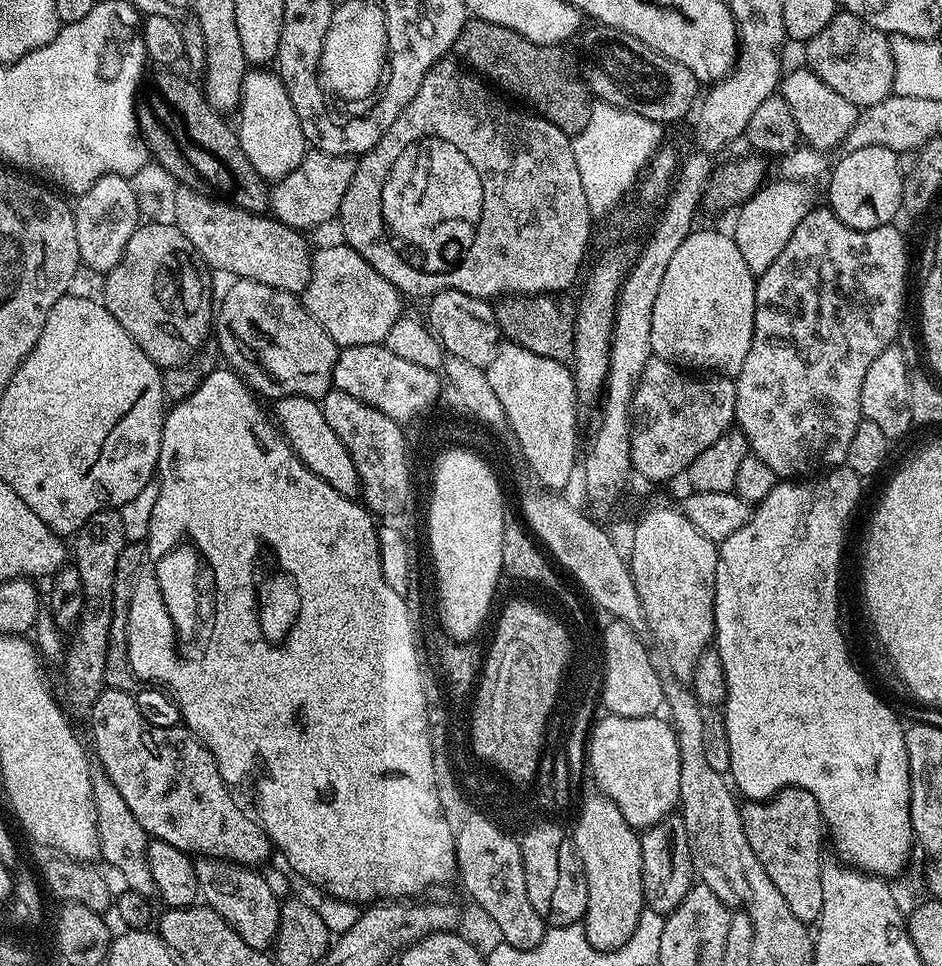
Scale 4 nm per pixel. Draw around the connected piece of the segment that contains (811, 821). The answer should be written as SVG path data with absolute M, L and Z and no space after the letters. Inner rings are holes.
M781 788L769 800L745 803L740 817L750 850L758 854L762 870L766 870L770 882L778 886L778 894L782 894L786 906L790 906L790 914L806 925L815 925L822 914L820 842L826 838L826 825L814 794L805 788Z

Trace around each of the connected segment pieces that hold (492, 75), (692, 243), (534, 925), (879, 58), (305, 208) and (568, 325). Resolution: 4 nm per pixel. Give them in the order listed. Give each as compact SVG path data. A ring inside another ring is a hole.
M475 18L469 19L462 34L458 34L454 49L455 55L460 55L459 59L473 73L479 74L485 81L491 82L497 89L505 88L509 92L509 94L507 93L509 97L521 96L535 115L550 121L554 126L558 126L558 130L562 130L571 138L577 136L582 130L586 130L586 122L590 122L594 97L589 92L583 75L578 71L577 61L575 64L570 57L564 56L564 51L565 49L560 46L535 44L522 38L522 34L514 34L514 30L506 30L506 26L494 26L494 22Z
M694 230L678 246L654 297L650 346L657 360L696 374L735 377L750 354L756 281L735 239L724 232Z
M485 814L470 816L461 819L460 828L458 824L455 829L458 880L464 883L469 898L492 919L503 943L518 950L530 950L542 942L546 925L538 910L530 906L530 894L526 894L526 870L522 866L520 841Z
M837 11L826 30L814 34L806 41L808 48L807 67L822 78L830 90L842 94L846 102L863 110L882 102L893 95L894 54L890 54L889 33L870 26L853 12Z
M309 150L302 162L286 178L270 188L270 212L275 219L297 230L311 230L322 222L339 217L342 198L356 173L357 161L351 156L335 156Z
M541 294L538 296L521 296L519 298L504 298L495 305L496 309L496 321L500 327L501 337L509 344L517 344L522 346L526 350L530 350L533 354L542 354L542 358L554 358L555 360L562 360L565 362L571 361L572 351L574 350L574 326L576 325L576 310L573 301L564 300L568 298L561 298L556 294Z

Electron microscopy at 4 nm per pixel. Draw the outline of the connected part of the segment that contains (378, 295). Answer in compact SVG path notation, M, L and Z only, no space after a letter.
M350 245L313 251L312 273L302 293L302 303L314 322L318 322L341 349L383 344L386 334L390 334L390 326L394 326L405 311L403 302L399 290Z

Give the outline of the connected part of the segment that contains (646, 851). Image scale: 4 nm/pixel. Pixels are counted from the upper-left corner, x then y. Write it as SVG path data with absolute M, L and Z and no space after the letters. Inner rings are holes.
M673 814L643 829L640 832L640 845L642 846L642 890L647 911L661 914L673 912L682 902L682 898L686 898L694 883L690 846L683 818Z

